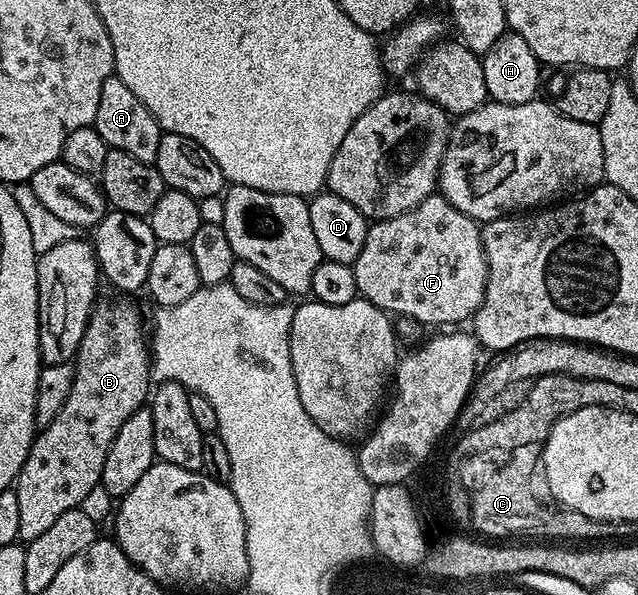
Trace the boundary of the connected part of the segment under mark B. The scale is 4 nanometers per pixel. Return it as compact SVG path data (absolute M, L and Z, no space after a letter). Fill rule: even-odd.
M99 300L90 313L90 322L84 331L84 339L80 339L78 355L72 364L74 378L72 392L64 399L64 407L60 407L60 415L52 419L47 429L35 436L28 451L28 459L24 459L24 467L18 472L16 492L20 499L20 531L18 541L29 543L35 541L64 511L81 506L84 495L92 491L102 480L104 459L108 459L108 451L112 441L124 427L124 423L137 409L147 404L152 393L152 358L148 344L147 330L142 330L142 313L133 305L133 300L105 301Z

